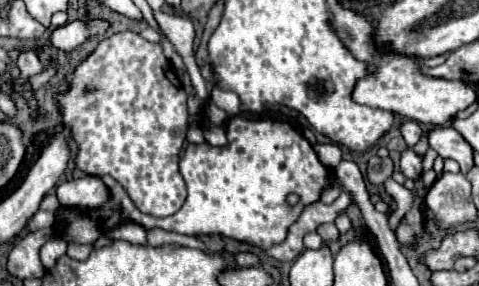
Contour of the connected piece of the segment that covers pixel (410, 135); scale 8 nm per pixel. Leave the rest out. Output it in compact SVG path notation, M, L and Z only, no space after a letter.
M404 121L400 125L400 131L402 131L402 137L406 139L408 147L414 147L418 141L420 141L420 135L422 135L422 129L416 121Z

